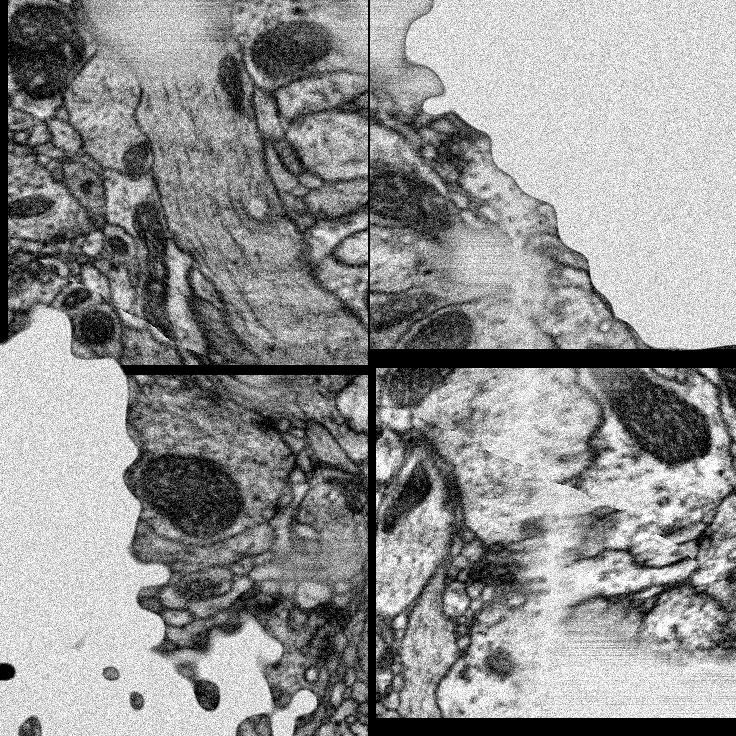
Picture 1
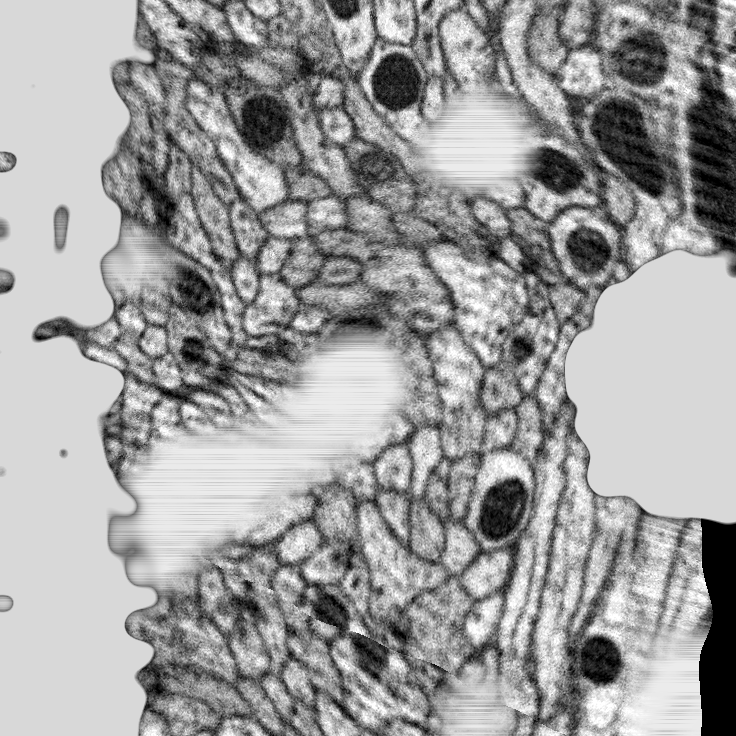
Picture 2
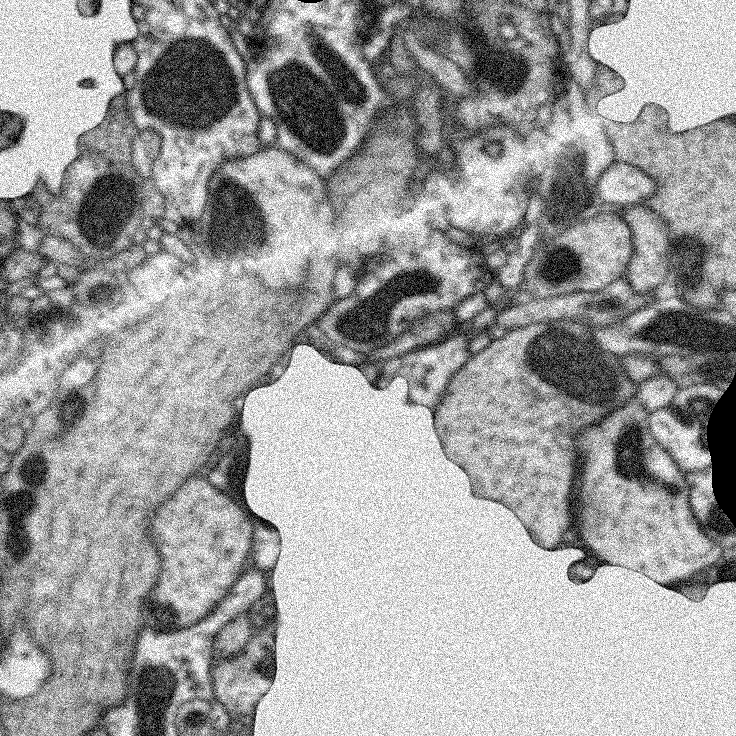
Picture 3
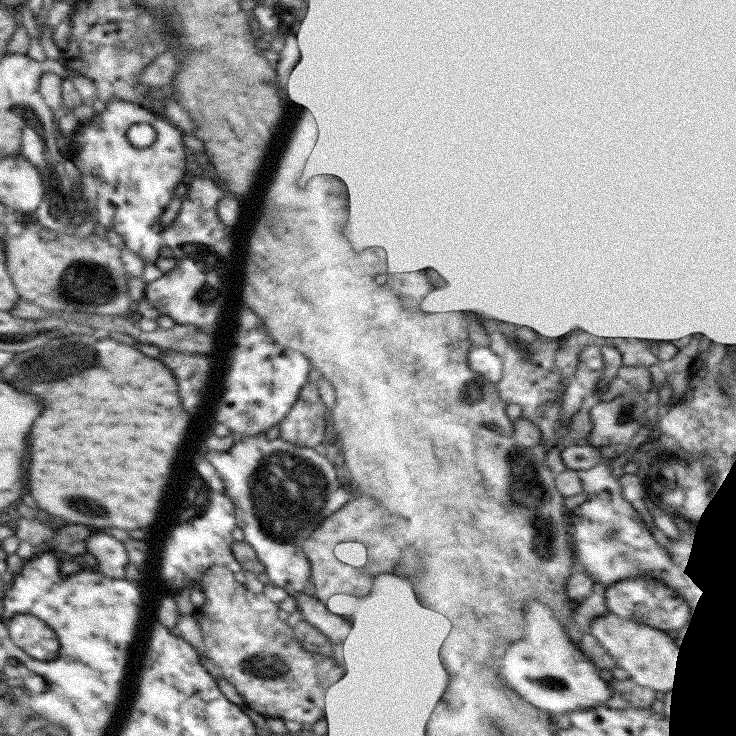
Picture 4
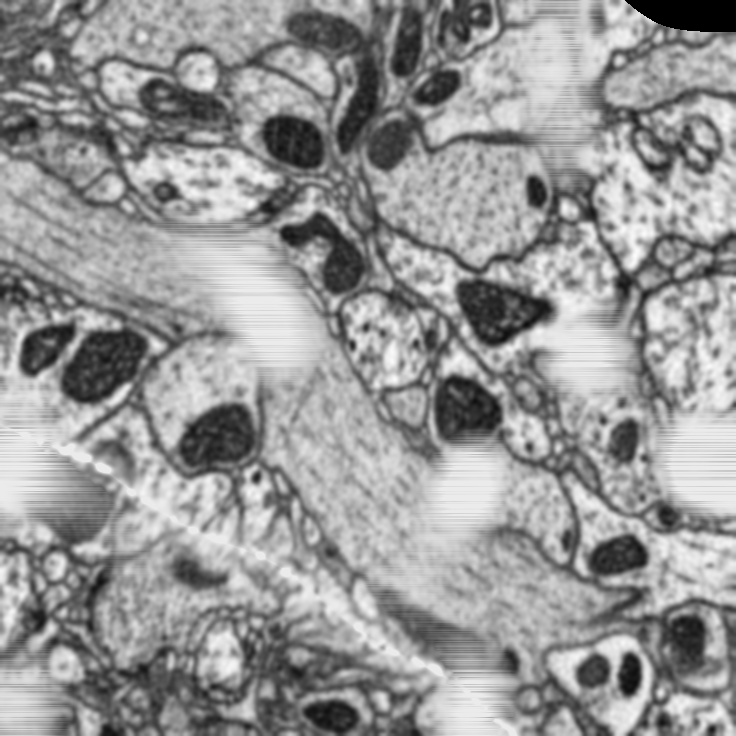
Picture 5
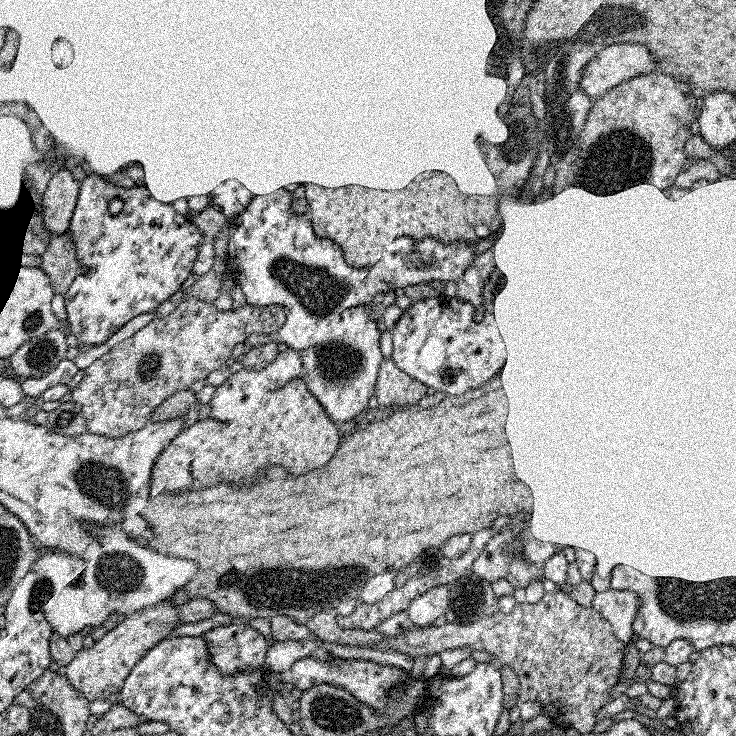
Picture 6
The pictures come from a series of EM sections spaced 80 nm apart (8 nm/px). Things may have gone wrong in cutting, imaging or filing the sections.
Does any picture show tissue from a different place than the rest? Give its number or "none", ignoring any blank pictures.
2

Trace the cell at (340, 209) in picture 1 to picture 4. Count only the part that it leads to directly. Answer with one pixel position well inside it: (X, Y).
(625, 694)

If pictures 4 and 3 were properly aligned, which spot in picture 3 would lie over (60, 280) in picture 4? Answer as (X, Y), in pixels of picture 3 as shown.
(577, 261)

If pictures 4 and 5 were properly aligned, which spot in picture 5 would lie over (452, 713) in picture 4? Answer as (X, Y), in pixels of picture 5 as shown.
(658, 592)

